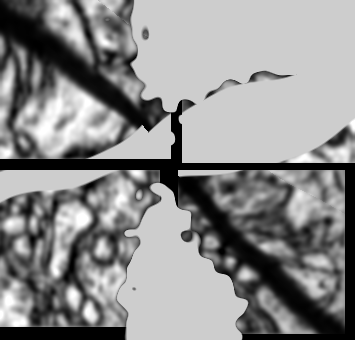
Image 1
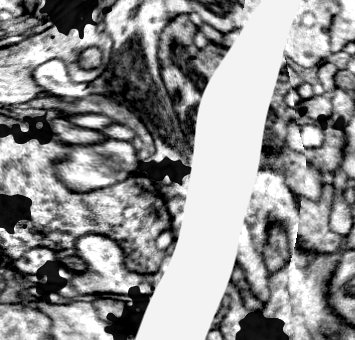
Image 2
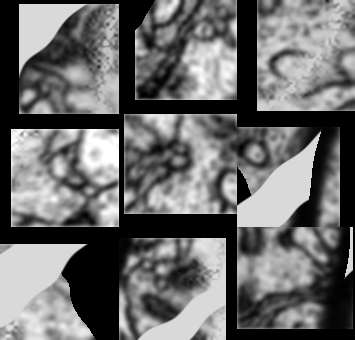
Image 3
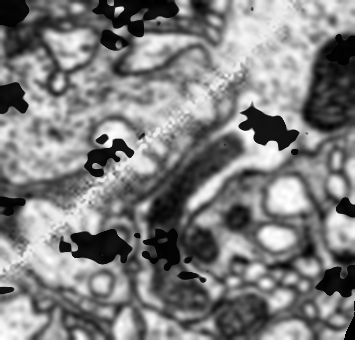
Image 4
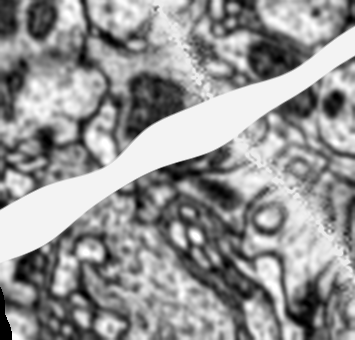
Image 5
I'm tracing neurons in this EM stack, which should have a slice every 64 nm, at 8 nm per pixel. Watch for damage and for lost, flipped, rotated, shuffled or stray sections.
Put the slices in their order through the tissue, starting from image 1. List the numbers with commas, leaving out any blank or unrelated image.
1, 5, 3, 2, 4

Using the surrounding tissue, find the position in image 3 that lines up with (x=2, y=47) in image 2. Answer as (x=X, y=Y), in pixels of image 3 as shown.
(x=154, y=88)

